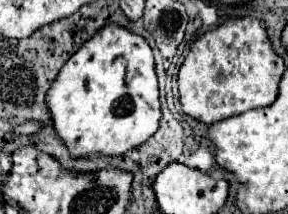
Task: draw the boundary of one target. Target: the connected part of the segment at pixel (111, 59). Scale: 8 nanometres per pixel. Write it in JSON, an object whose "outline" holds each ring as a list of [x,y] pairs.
{"outline":[[[119,24],[103,26],[65,62],[49,88],[47,106],[57,134],[75,158],[95,152],[121,156],[133,146],[141,146],[157,132],[161,120],[151,46],[143,36]]]}

